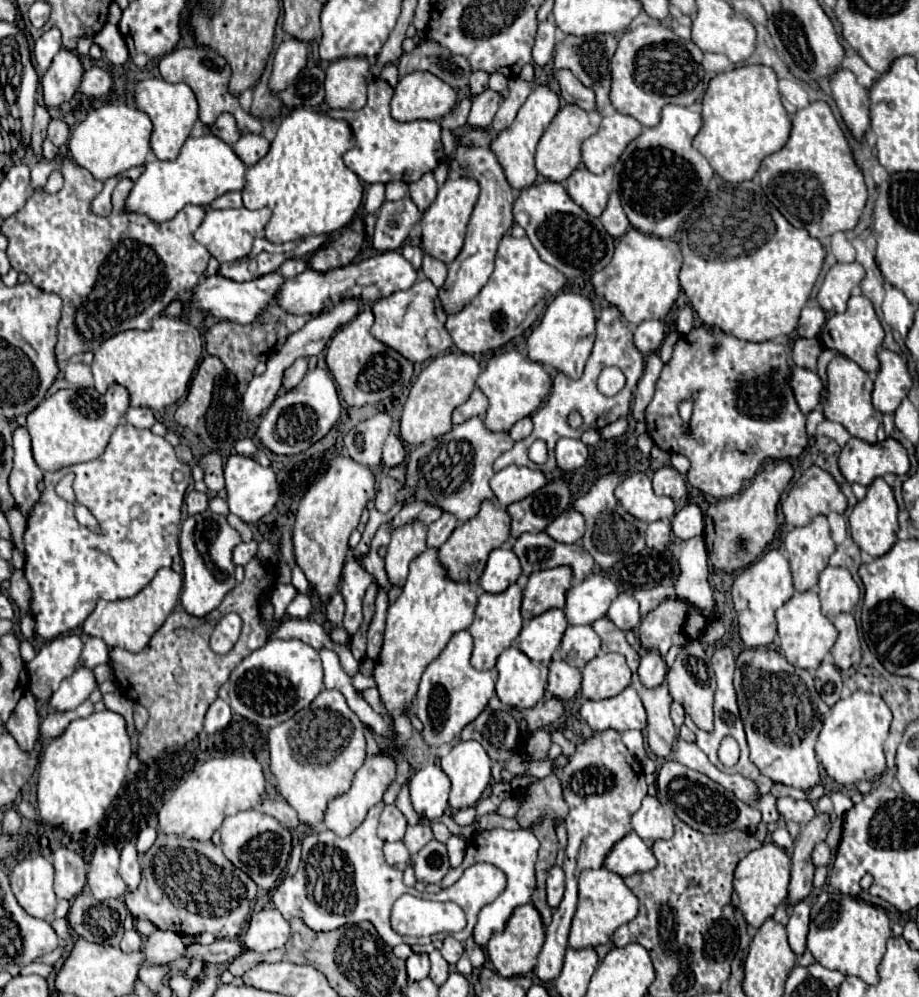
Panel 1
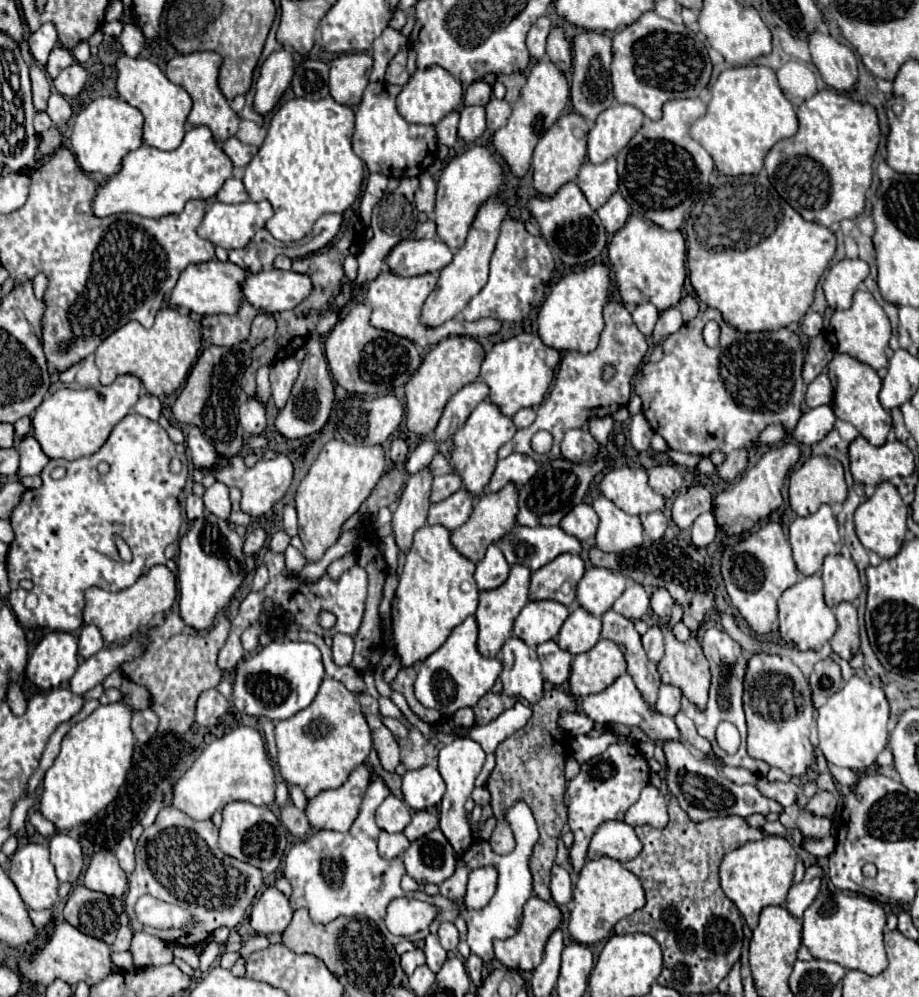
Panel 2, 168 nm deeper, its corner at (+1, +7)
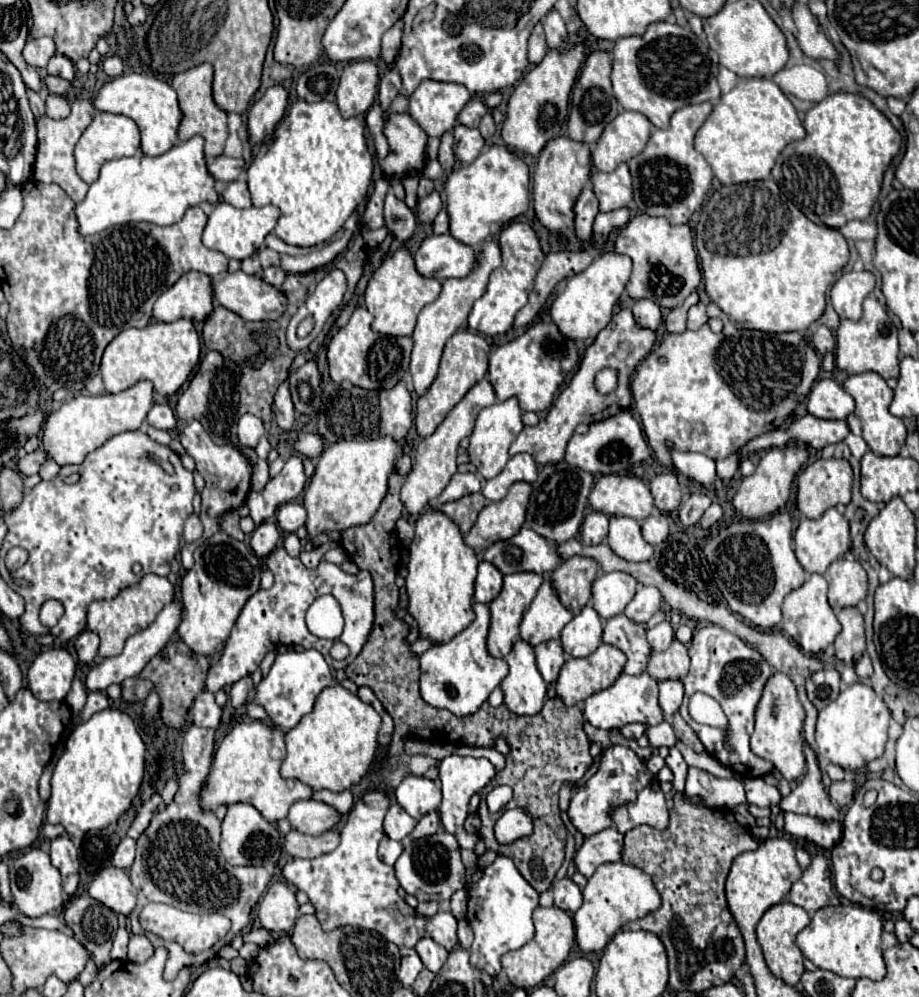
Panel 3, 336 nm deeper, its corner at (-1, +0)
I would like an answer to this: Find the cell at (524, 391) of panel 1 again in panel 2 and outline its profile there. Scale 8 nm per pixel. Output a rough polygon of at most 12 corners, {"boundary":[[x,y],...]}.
{"boundary":[[524,332],[486,352],[480,380],[504,416],[544,400],[560,354]]}

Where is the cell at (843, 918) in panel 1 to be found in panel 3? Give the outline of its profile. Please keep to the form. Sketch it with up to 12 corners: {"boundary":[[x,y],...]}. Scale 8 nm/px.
{"boundary":[[860,905],[814,913],[796,945],[818,969],[884,979],[883,919]]}

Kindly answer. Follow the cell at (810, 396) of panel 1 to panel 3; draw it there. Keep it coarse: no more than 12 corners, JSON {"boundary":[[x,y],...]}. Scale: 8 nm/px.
{"boundary":[[822,379],[806,399],[818,419],[840,421],[854,403],[834,379]]}

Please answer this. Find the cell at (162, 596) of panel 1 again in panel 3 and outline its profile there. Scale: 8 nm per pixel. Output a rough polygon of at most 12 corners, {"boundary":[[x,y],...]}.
{"boundary":[[144,575],[114,599],[94,601],[88,627],[100,657],[154,623],[174,599],[166,577]]}

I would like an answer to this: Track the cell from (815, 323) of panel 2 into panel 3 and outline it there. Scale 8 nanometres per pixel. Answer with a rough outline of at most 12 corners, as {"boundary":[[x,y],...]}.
{"boundary":[[820,325],[812,345],[820,355],[832,353],[834,333]]}

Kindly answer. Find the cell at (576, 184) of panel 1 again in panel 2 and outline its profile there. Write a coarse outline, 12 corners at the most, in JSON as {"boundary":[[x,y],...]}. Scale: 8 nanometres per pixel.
{"boundary":[[616,160],[584,162],[576,184],[598,210],[616,190]]}

